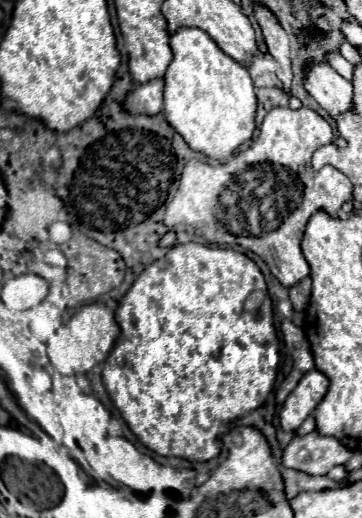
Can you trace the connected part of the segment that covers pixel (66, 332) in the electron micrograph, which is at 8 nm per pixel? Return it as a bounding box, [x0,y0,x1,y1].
[48,302,120,376]

